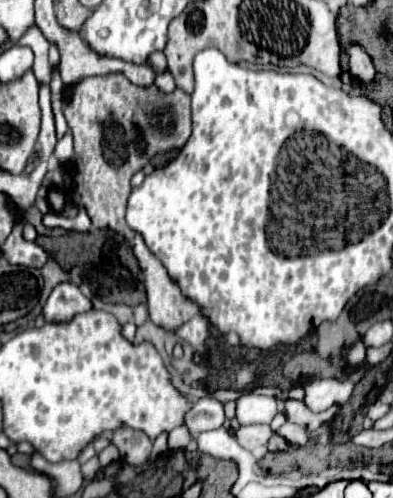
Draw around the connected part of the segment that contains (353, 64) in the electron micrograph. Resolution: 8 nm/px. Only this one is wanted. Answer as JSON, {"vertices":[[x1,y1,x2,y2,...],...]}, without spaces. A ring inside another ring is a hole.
{"vertices":[[357,43,345,47,345,53,349,55,349,73,361,81,373,81,375,69,371,57,365,53,365,49]]}

